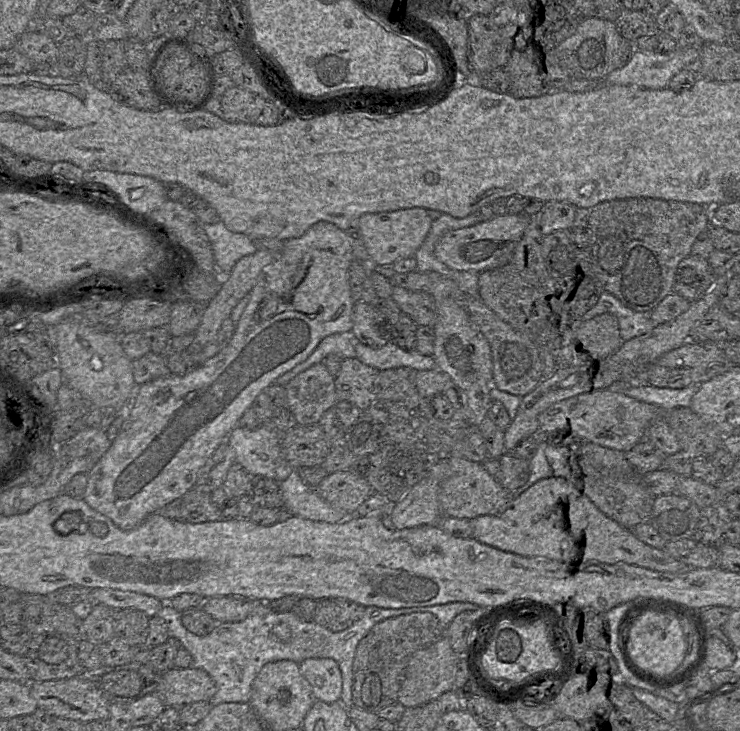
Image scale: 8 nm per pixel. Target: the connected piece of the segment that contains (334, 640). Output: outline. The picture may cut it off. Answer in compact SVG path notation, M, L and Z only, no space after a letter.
M450 602L433 606L397 609L369 606L366 607L364 615L361 619L356 621L349 628L340 632L332 632L314 621L303 621L292 611L276 612L266 603L260 604L260 606L255 608L246 619L240 622L219 623L214 630L207 635L196 635L187 630L182 623L182 612L177 611L170 604L164 604L164 606L157 613L157 616L166 622L170 637L178 639L190 652L193 658L193 668L206 671L215 681L217 691L210 700L211 706L216 706L221 703L249 703L252 683L262 667L267 663L280 660L292 660L300 664L302 661L309 658L331 658L339 665L342 675L342 694L340 703L346 708L351 708L354 706L352 699L352 665L356 654L356 649L359 642L377 623L388 618L394 618L410 613L429 612L435 615L443 626L447 627L459 613L464 611L473 611L478 607L478 605L470 602Z

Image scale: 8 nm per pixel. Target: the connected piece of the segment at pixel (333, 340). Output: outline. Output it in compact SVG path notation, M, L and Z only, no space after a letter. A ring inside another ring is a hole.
M333 334L324 338L312 354L292 370L279 377L274 384L286 386L299 373L311 366L322 363L329 355L336 355L342 360L355 358L355 340L350 334Z

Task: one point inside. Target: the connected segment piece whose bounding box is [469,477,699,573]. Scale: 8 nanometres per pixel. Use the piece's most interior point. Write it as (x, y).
(553, 519)

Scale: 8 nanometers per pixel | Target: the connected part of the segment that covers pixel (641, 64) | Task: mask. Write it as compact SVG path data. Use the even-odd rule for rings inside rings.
M680 49L668 54L635 50L630 61L607 75L603 83L659 90L666 88L682 69Z

